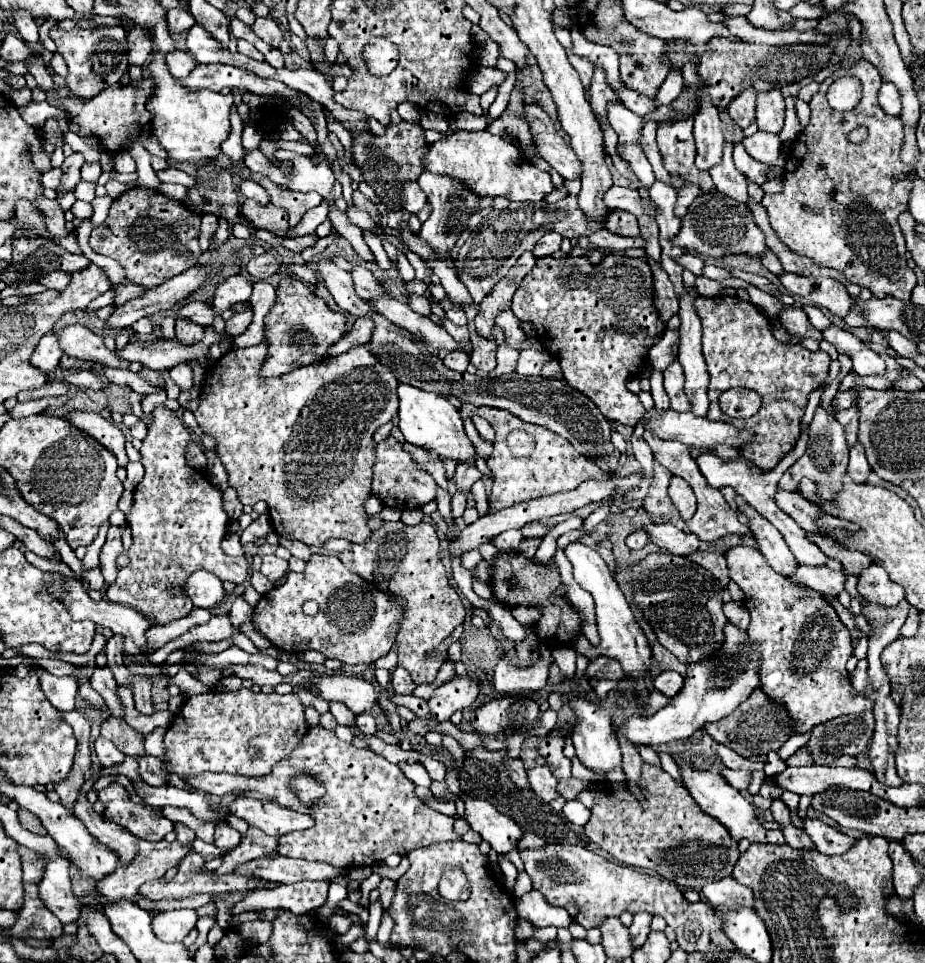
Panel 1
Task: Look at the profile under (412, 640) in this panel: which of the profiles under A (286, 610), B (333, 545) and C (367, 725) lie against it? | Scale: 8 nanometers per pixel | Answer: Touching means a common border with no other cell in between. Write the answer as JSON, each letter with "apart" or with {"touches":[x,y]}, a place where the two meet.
{"A":{"touches":[379,589]},"B":{"touches":[345,549]},"C":"apart"}

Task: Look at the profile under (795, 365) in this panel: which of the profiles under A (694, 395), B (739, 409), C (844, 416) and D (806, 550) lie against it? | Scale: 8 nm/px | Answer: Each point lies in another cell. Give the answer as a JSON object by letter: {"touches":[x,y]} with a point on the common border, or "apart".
{"A":{"touches":[703,354]},"B":{"touches":[746,388]},"C":"apart","D":{"touches":[761,468]}}

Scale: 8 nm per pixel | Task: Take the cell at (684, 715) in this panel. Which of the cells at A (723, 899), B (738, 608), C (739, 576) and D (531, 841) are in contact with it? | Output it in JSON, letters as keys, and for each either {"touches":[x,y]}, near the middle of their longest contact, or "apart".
{"A":"apart","B":{"touches":[737,625]},"C":{"touches":[759,653]},"D":"apart"}

